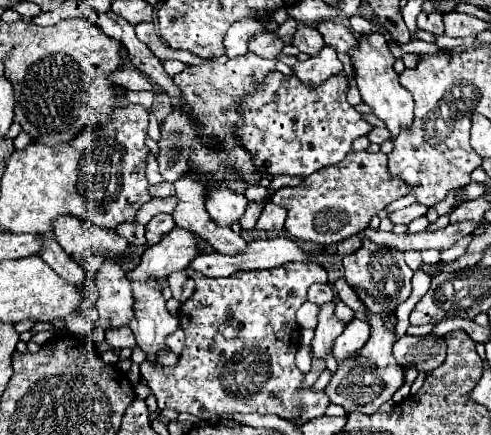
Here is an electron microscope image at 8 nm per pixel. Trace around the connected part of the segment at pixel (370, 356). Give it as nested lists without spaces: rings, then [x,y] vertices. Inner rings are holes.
[[[358,291],[360,299],[364,301],[368,311],[368,319],[372,325],[372,335],[368,343],[354,353],[348,361],[338,363],[338,371],[330,379],[328,387],[324,393],[330,397],[330,403],[342,405],[346,413],[362,413],[362,415],[372,415],[376,413],[384,403],[392,399],[396,389],[404,383],[404,371],[392,357],[392,345],[394,345],[394,311],[384,309],[380,303],[376,303],[370,295]],[[380,317],[386,317],[386,325],[382,323]]]

